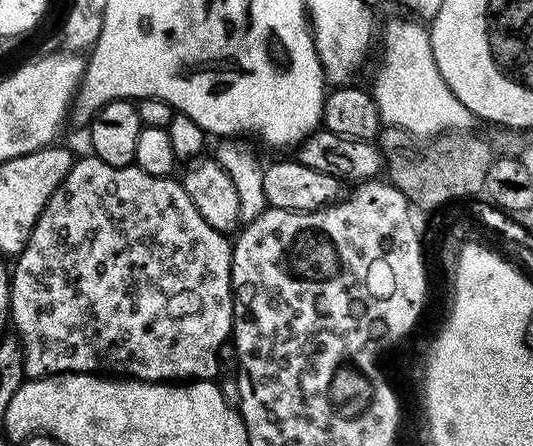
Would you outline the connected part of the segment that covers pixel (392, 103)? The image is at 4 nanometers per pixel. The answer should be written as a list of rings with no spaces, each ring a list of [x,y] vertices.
[[[399,24],[383,40],[383,60],[371,85],[373,100],[382,121],[401,128],[414,138],[436,138],[458,130],[474,127],[475,117],[447,86],[440,76],[432,52],[430,31],[424,26]]]

